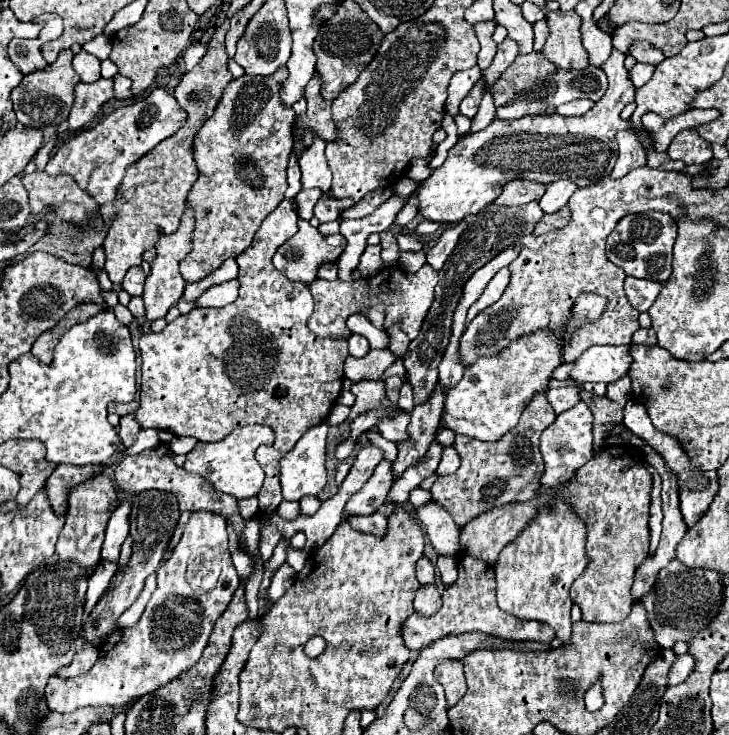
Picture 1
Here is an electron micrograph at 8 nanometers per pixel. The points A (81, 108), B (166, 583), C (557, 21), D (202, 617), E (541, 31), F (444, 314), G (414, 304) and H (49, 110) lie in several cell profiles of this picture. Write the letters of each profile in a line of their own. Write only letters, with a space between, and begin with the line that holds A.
A
B D
C
E
F
G
H

